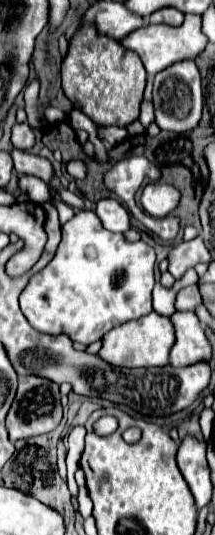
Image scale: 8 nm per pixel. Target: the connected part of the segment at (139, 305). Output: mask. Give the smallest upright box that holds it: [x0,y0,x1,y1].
[21,210,155,346]

